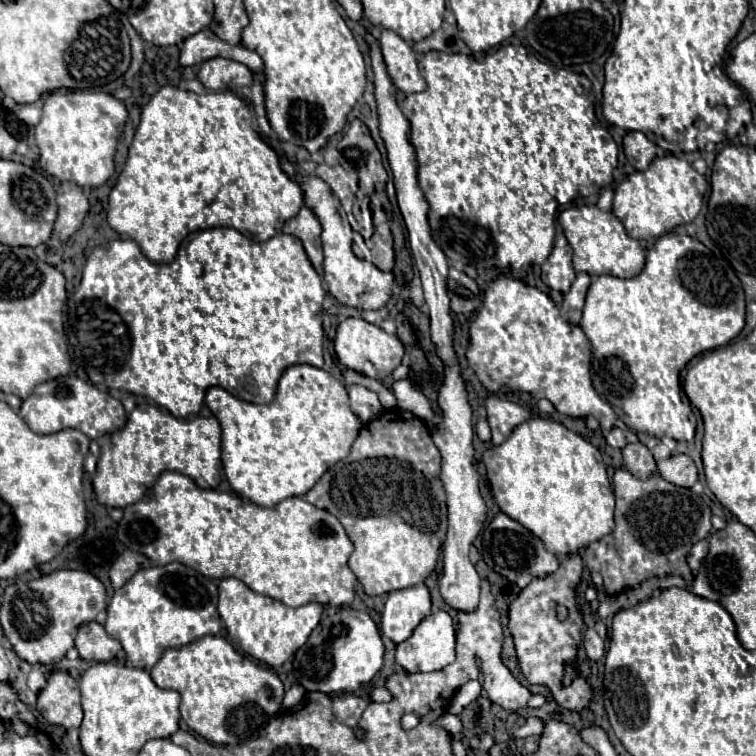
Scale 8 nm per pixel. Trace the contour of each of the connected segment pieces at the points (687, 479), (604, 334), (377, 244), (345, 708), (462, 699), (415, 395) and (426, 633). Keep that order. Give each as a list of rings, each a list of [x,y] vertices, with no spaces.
[[[672,455],[664,461],[658,461],[660,475],[678,487],[692,487],[698,479],[696,465],[688,455]]]
[[[666,233],[662,237],[656,239],[654,247],[648,251],[646,255],[646,265],[642,269],[642,273],[638,273],[632,279],[620,279],[614,275],[600,275],[592,281],[588,295],[586,295],[586,305],[584,305],[584,313],[582,313],[582,321],[580,321],[580,329],[584,331],[584,335],[590,339],[592,343],[592,385],[596,389],[596,393],[606,399],[614,413],[618,415],[620,421],[624,421],[630,429],[640,431],[640,433],[648,433],[652,437],[672,437],[676,441],[694,441],[694,431],[696,431],[696,415],[692,411],[692,407],[682,401],[682,391],[680,391],[680,371],[686,367],[686,363],[690,359],[694,359],[698,353],[702,351],[710,351],[716,349],[720,345],[726,345],[728,341],[732,341],[744,327],[744,311],[746,303],[744,303],[744,291],[740,285],[740,279],[736,277],[736,271],[732,269],[732,265],[728,265],[728,261],[714,257],[714,253],[702,245],[698,239],[692,239],[688,235],[678,235],[678,233]]]
[[[372,231],[372,237],[366,243],[366,249],[362,251],[356,243],[354,243],[354,253],[358,257],[368,259],[370,263],[374,263],[378,269],[392,269],[394,265],[394,249],[392,249],[392,241],[390,237],[380,237],[378,233],[382,231]]]
[[[342,693],[342,695],[336,695],[334,697],[334,715],[340,723],[348,725],[348,727],[356,727],[358,719],[362,717],[364,709],[368,707],[368,701],[362,699],[362,697],[356,697],[356,695],[348,695],[348,693]]]
[[[470,680],[464,684],[455,694],[448,707],[448,712],[460,715],[463,710],[474,700],[478,699],[482,691],[482,686],[478,680]]]
[[[408,379],[396,381],[392,387],[396,399],[398,399],[398,409],[410,411],[422,421],[434,421],[434,411],[430,407],[430,401],[424,397],[424,393],[416,391]]]
[[[432,611],[430,615],[426,615],[422,619],[422,623],[414,629],[414,633],[398,643],[396,647],[396,663],[410,673],[422,673],[422,671],[436,671],[442,669],[446,665],[450,665],[456,659],[456,651],[454,651],[454,621],[450,617],[448,611]]]

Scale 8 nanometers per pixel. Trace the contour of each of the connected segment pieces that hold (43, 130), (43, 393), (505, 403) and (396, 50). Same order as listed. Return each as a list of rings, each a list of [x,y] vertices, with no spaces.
[[[90,89],[52,91],[44,101],[42,119],[36,125],[42,169],[60,181],[76,181],[88,191],[106,183],[114,173],[114,151],[124,131],[126,117],[126,105],[110,93]]]
[[[66,375],[62,379],[38,385],[34,395],[22,403],[20,415],[34,433],[58,433],[70,427],[82,431],[90,439],[118,431],[126,423],[126,411],[118,399],[110,393],[98,391],[94,385],[78,379],[76,375]]]
[[[488,395],[484,405],[486,405],[494,445],[504,443],[516,425],[530,419],[528,409],[524,409],[522,405],[518,405],[514,401],[498,397],[498,395]]]
[[[384,29],[380,37],[380,49],[384,55],[384,63],[392,83],[404,93],[418,93],[426,89],[426,81],[422,79],[416,63],[416,55],[412,47],[394,31]]]

